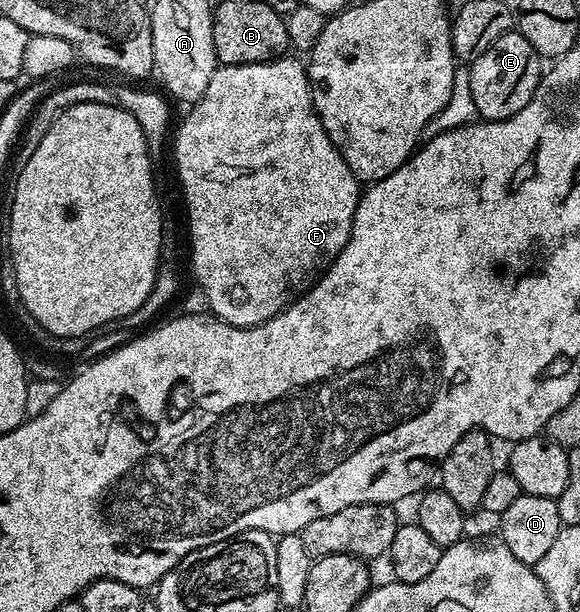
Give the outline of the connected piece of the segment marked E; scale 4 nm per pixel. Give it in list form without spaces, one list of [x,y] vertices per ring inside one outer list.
[[[513,29],[502,33],[502,37],[498,37],[498,41],[494,41],[494,45],[490,45],[490,49],[486,49],[486,53],[482,53],[476,59],[471,60],[467,71],[470,91],[473,94],[471,106],[475,107],[477,116],[484,121],[509,119],[514,117],[514,113],[518,113],[518,109],[526,106],[530,97],[534,97],[534,89],[540,84],[542,60],[540,54],[534,49],[534,45],[530,45],[530,41],[526,41],[526,37],[522,37],[520,30]]]

